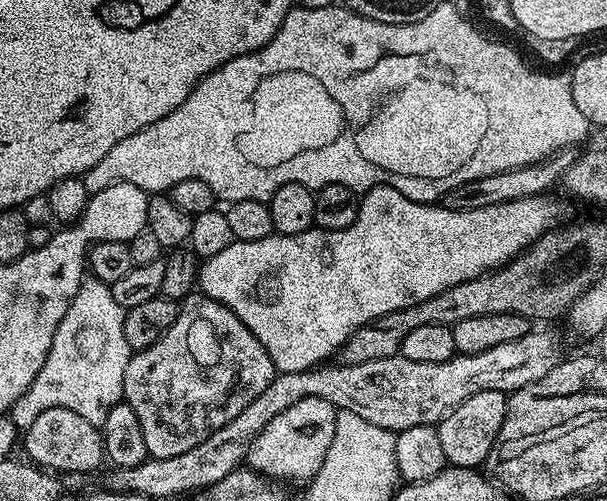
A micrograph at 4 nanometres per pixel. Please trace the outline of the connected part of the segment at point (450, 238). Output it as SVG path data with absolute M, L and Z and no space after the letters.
M373 186L361 195L358 203L358 215L356 220L348 228L343 230L319 230L311 228L299 234L269 234L264 240L252 240L251 242L239 242L235 240L224 252L216 252L216 256L205 259L198 267L197 289L207 294L212 300L227 306L239 320L246 325L248 332L260 340L264 352L272 360L275 371L278 372L304 372L312 370L316 366L323 365L327 360L339 353L342 345L359 330L372 320L376 320L385 314L391 314L397 310L408 308L412 304L420 304L424 300L432 300L440 292L452 288L456 284L464 284L464 280L472 280L476 276L486 274L489 270L497 270L499 266L518 257L523 250L528 249L533 242L546 235L549 230L555 229L563 221L562 206L556 199L550 198L549 193L537 194L524 200L508 200L508 204L491 204L489 208L472 208L472 212L460 212L449 210L440 204L427 204L413 202L406 198L391 186Z

